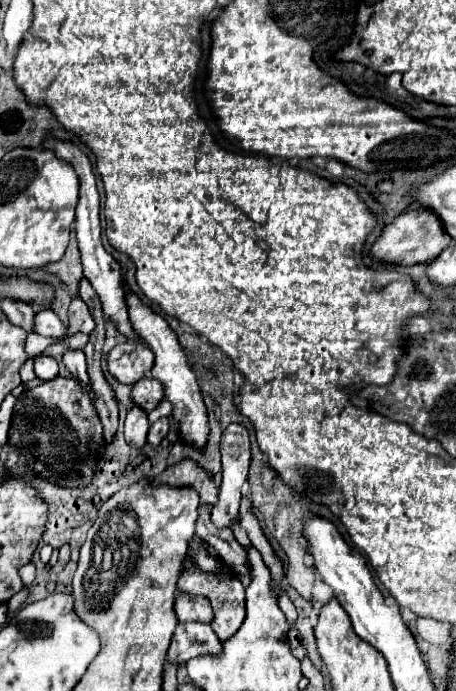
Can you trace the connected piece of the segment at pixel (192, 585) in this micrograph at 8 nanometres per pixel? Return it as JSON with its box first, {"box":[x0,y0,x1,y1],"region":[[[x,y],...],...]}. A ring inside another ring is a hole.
{"box":[178,560,246,642],"region":[[[190,560],[190,566],[180,574],[178,590],[188,592],[192,596],[206,596],[212,602],[212,608],[214,608],[214,632],[224,642],[226,638],[230,638],[242,626],[244,614],[246,614],[246,604],[244,604],[244,586],[242,586],[238,574],[226,562],[222,562],[222,566],[224,566],[224,570],[220,574],[218,572],[202,572],[194,564],[194,560]]]}

